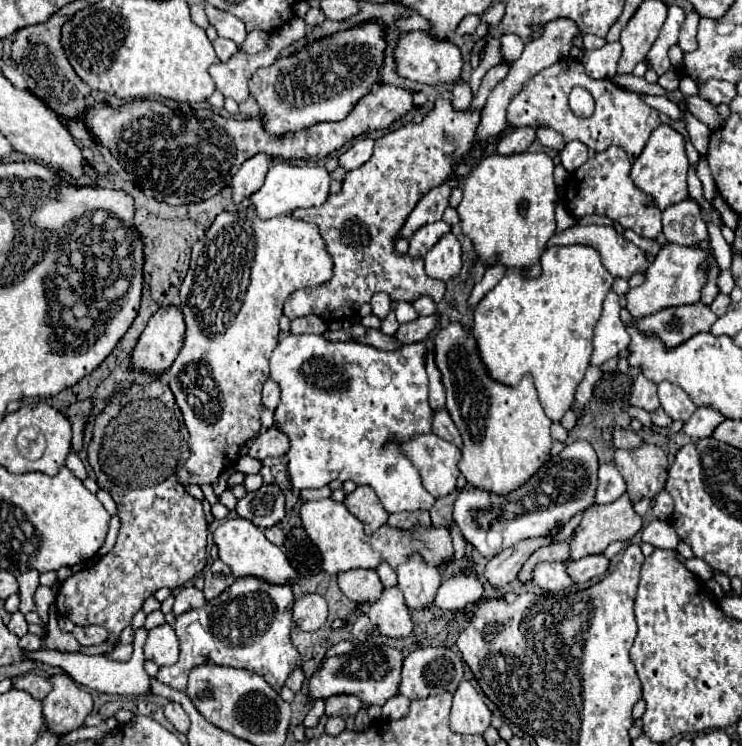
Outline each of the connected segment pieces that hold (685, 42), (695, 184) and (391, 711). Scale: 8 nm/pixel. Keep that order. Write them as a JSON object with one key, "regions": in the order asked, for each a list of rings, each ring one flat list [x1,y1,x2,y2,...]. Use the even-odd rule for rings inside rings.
{"regions":[[[690,11,686,15,686,21,682,23,682,29,680,29,680,39,678,39,678,47,682,51,694,51,698,45,696,45,696,31,698,31,698,21,700,21,700,15,696,11]],[[690,165,690,169,688,169,688,191,690,191,690,197,694,197,694,199,700,201,702,205,706,205,706,201,704,201,704,197,702,197,702,183,700,183,700,179,698,179,698,175,696,175,694,165]],[[394,695,390,697,384,707,382,707,382,717,386,721,394,721,394,719,402,719,408,713,410,707,410,699,406,699,404,695]]]}

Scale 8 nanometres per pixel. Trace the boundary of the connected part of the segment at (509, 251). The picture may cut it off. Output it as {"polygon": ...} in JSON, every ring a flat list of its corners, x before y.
{"polygon":[[518,153,518,155,486,155,472,173,462,181,460,189,464,191,464,197,458,205,460,225,462,233,468,235,476,247,478,257,484,263,492,263,494,259,500,259,502,265,508,269,528,269,528,275,538,275,540,267,540,255,546,241,556,231,555,208,556,208,556,185,554,182,555,165,546,153]]}

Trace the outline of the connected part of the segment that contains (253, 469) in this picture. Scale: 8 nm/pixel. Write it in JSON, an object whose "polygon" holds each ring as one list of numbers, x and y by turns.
{"polygon":[[244,457,244,459,238,461,238,469,240,469,244,475,260,473,260,469,262,469,262,461,258,461,258,459,250,459,250,457]]}

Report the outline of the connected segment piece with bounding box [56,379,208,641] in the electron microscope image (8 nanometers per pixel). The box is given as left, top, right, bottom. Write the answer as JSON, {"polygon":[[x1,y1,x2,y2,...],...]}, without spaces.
{"polygon":[[154,379,148,385,134,385,122,397,116,391,112,403,96,417,94,437,88,447,88,461,96,473,100,489,108,491,118,505,120,533,114,549,98,559,92,567,82,569,62,581,56,595,58,615,70,619,74,625,102,625,110,633,110,641,116,641,120,631,130,625,142,603,162,587,182,587,194,579,206,565,206,517,202,503,190,497,176,479,176,465,188,457,186,449,188,431,174,403,170,387,162,379]]}

